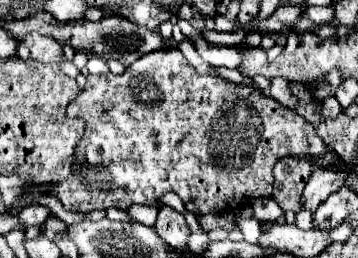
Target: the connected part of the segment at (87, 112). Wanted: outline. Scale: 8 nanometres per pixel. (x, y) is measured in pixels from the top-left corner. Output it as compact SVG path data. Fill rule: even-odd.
M166 48L166 50L158 50L158 52L150 52L146 56L142 56L140 60L136 60L132 66L128 66L124 70L122 76L114 76L114 74L102 74L102 76L88 76L88 82L86 82L86 88L82 90L82 94L74 100L74 104L68 106L68 114L70 116L82 116L86 120L86 132L82 136L82 144L78 144L76 148L76 158L78 158L78 164L74 166L74 176L70 180L64 180L64 182L58 182L58 184L52 184L48 188L48 194L56 196L62 206L70 212L92 212L92 210L106 210L110 206L114 208L128 208L132 204L146 204L146 206L158 206L158 198L164 194L164 192L176 192L186 210L200 216L200 214L210 214L210 212L232 212L238 208L238 204L242 204L244 200L240 200L240 190L238 190L238 184L242 184L242 194L246 194L246 204L248 200L254 200L254 198L262 198L262 196L270 196L272 194L272 184L274 184L274 178L272 178L272 168L274 164L280 160L280 158L286 158L286 156L310 156L312 160L318 160L322 164L338 164L338 156L332 156L322 138L316 134L316 128L306 122L300 114L296 114L294 110L288 110L284 108L280 102L276 102L272 96L266 96L262 94L260 90L252 88L252 86L244 86L244 84L234 84L234 82L228 82L224 78L218 78L218 76L202 76L198 74L186 60L184 56L180 54L180 50L176 48ZM148 96L162 96L162 102L156 104L156 106L150 106L144 102L144 98ZM238 172L246 172L246 190L244 190L244 180L240 182L238 180Z

